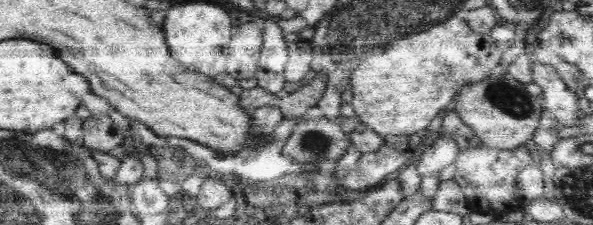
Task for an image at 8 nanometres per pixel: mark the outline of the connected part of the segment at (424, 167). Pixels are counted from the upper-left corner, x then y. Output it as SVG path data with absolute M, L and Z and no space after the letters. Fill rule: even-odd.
M452 134L435 139L433 144L420 154L417 169L421 179L426 175L440 172L454 163L458 152L459 149Z

